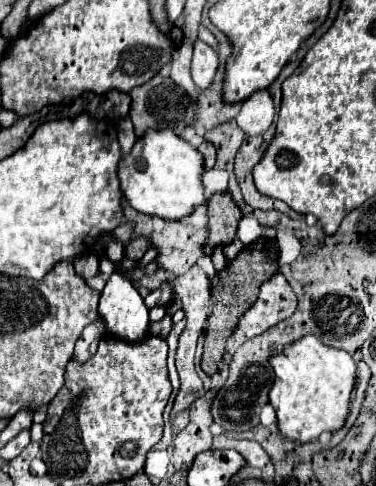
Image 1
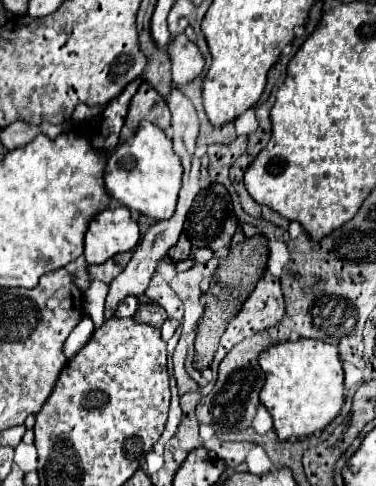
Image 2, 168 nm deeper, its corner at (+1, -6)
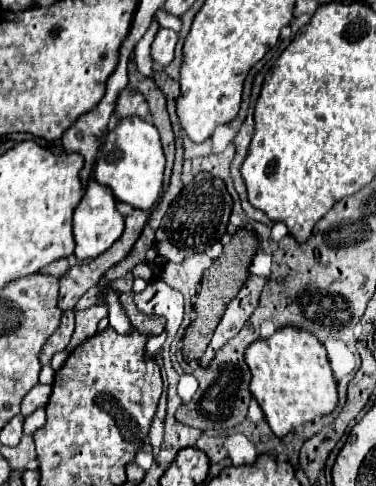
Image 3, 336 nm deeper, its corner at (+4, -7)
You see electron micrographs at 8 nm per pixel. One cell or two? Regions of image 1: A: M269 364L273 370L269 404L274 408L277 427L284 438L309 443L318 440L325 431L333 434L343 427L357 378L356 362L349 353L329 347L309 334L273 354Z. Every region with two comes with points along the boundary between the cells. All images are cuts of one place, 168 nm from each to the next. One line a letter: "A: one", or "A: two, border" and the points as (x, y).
A: one

